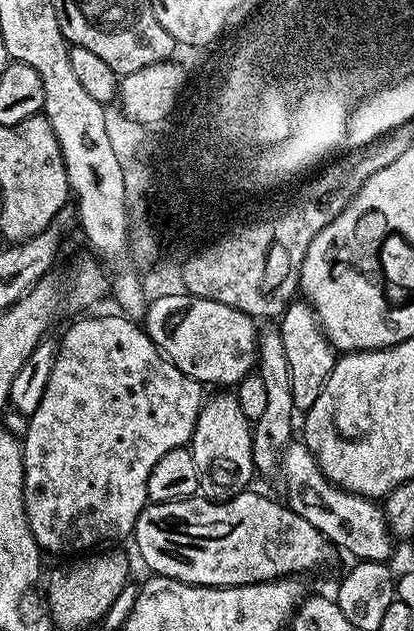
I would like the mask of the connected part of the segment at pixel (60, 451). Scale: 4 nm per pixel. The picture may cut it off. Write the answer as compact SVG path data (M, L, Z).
M84 315L76 321L64 333L64 338L59 338L58 348L56 351L56 362L50 371L50 383L46 383L46 395L42 395L42 403L38 403L38 411L34 411L28 418L28 430L22 433L22 448L24 451L24 506L26 507L26 519L30 523L30 531L34 535L34 539L40 545L41 550L45 554L48 553L76 553L75 555L83 554L85 551L95 550L103 541L116 541L119 537L124 537L133 532L136 528L136 520L138 515L142 512L145 505L149 504L148 500L148 480L150 479L150 471L154 471L154 465L158 463L158 459L162 459L168 451L185 448L191 442L194 435L194 427L198 423L198 415L200 408L203 407L206 400L205 390L202 388L200 382L195 381L194 378L186 376L182 371L178 371L178 367L174 367L174 363L169 361L167 357L161 353L159 347L149 339L148 334L144 332L143 328L137 322L128 320L123 315L115 315L116 317L88 317L92 315Z

